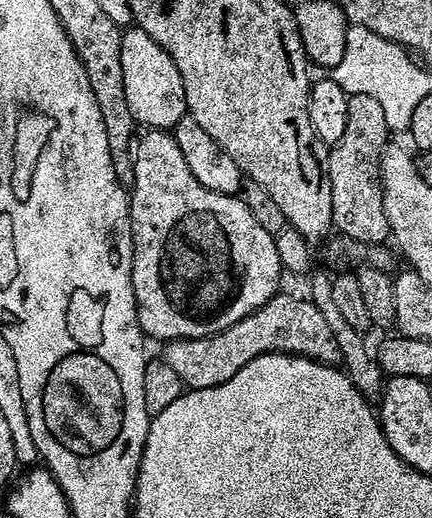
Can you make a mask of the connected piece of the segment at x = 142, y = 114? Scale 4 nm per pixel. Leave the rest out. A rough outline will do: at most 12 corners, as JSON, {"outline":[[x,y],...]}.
{"outline":[[122,29],[123,96],[134,123],[172,131],[187,116],[175,60]]}

